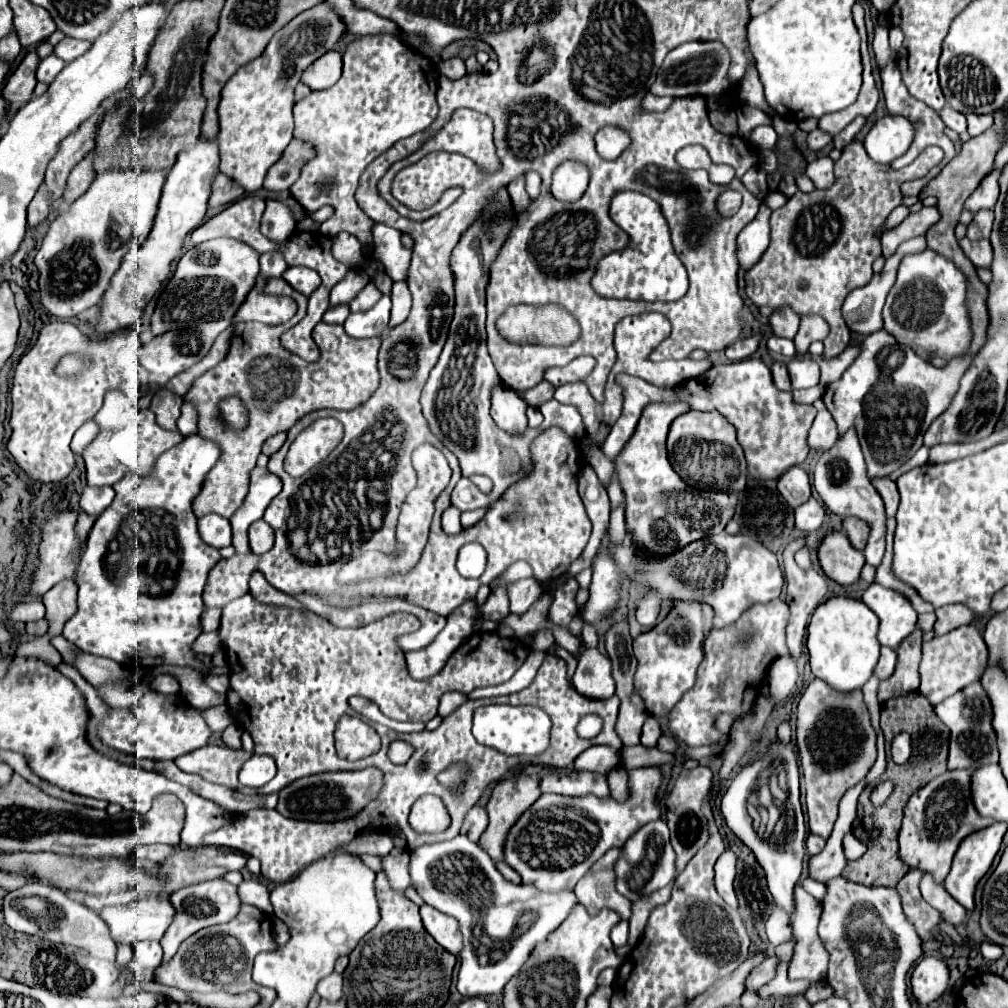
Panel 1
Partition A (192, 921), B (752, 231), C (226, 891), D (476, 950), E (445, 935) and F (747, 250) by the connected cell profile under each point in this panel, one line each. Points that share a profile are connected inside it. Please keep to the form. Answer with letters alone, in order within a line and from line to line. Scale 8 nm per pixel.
A C
B F
D
E

